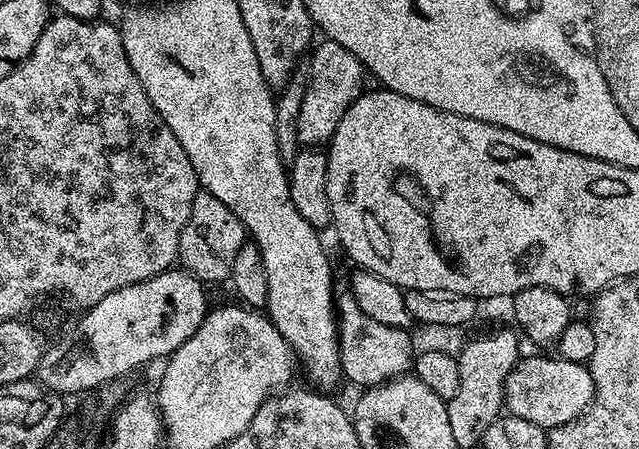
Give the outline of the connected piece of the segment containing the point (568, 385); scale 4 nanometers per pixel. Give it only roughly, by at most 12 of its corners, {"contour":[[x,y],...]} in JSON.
{"contour":[[522,357],[504,409],[554,430],[581,417],[595,384],[586,363]]}

